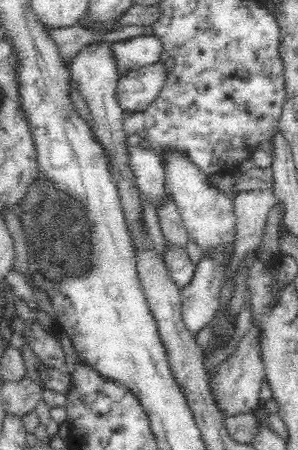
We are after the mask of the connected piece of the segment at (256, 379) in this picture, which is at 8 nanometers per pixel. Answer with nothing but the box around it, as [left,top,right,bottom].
[210,324,266,417]

